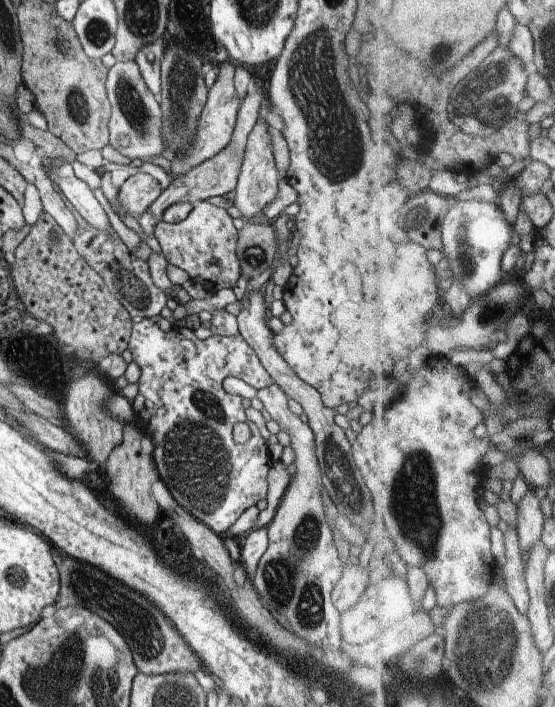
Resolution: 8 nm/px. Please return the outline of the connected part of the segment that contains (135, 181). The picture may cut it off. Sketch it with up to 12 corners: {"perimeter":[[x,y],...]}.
{"perimeter":[[150,174],[122,184],[120,208],[138,218],[163,194]]}

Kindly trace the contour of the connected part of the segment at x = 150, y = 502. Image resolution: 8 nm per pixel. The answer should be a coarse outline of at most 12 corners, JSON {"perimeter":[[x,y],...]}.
{"perimeter":[[142,430],[124,441],[103,474],[125,518],[145,528],[160,516],[154,462],[140,452]]}

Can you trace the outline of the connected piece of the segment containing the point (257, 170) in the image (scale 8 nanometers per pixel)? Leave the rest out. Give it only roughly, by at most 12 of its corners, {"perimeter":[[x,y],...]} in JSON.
{"perimeter":[[268,127],[248,136],[233,202],[244,221],[278,195]]}

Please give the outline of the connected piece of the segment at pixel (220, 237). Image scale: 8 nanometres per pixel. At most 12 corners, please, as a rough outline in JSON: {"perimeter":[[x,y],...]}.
{"perimeter":[[224,208],[158,222],[165,260],[213,292],[241,278]]}

